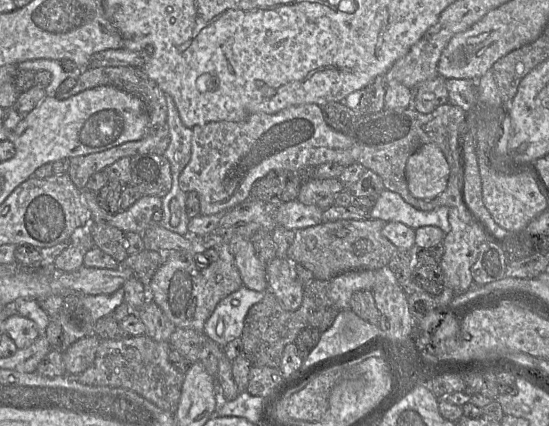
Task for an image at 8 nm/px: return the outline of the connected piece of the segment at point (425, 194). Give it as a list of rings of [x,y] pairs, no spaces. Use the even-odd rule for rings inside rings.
[[[425,144],[407,160],[405,178],[410,193],[418,199],[432,200],[447,187],[450,169],[435,144]]]

